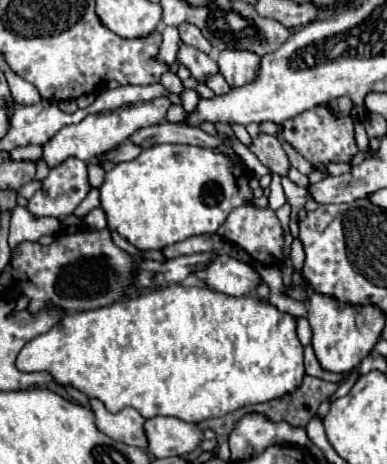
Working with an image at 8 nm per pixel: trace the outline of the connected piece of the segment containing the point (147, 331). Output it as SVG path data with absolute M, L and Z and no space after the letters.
M167 286L167 288L157 288L153 292L141 294L137 298L131 298L127 302L117 302L113 306L105 306L99 310L89 310L89 312L75 312L75 314L65 314L49 332L33 338L31 342L27 342L23 346L23 350L17 356L17 368L21 372L49 372L53 382L59 386L71 386L77 388L79 392L87 394L89 398L97 398L105 404L105 408L109 412L119 412L127 406L137 408L145 418L155 418L155 416L175 416L181 418L185 422L203 422L203 420L211 420L211 418L219 418L225 416L229 412L235 412L243 406L251 406L251 404L261 404L261 402L271 402L275 398L281 398L285 394L295 392L305 376L305 366L303 366L303 346L297 338L295 332L295 322L297 318L291 314L283 314L279 312L275 306L271 306L269 302L261 302L257 298L245 298L245 296L227 296L221 292L213 292L207 286Z

